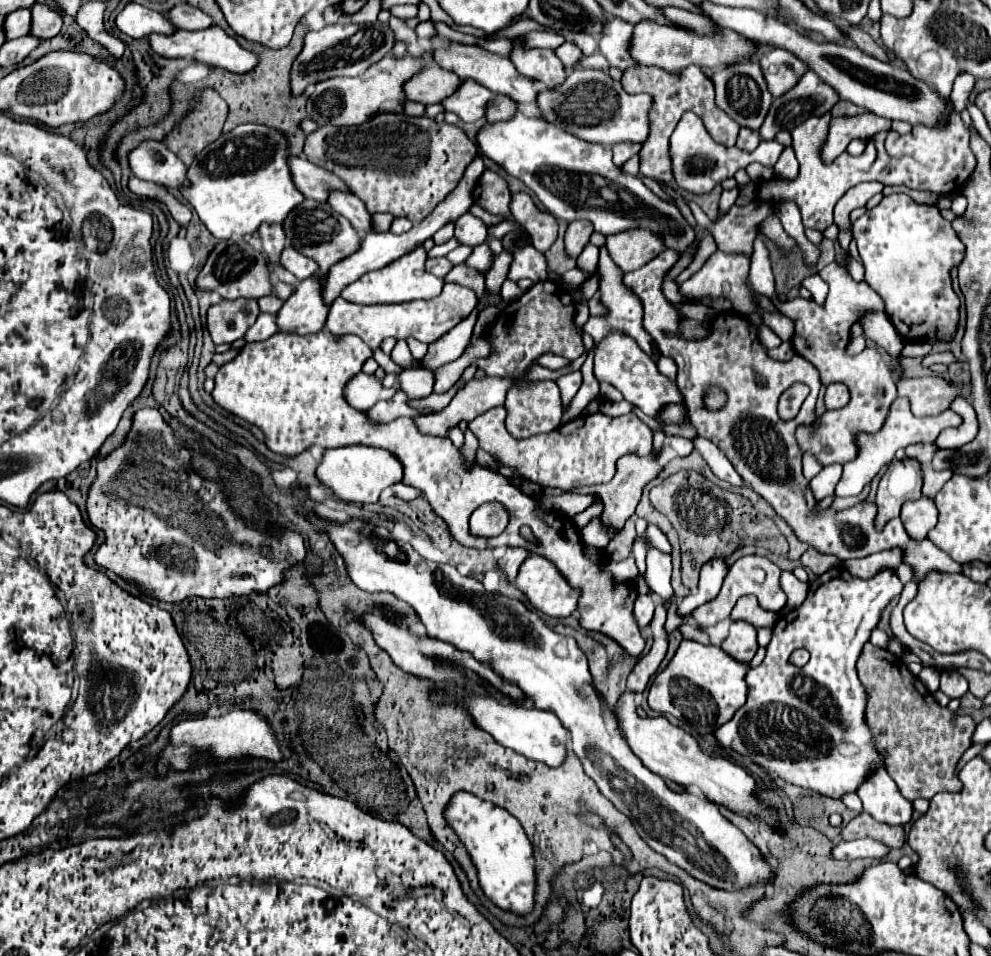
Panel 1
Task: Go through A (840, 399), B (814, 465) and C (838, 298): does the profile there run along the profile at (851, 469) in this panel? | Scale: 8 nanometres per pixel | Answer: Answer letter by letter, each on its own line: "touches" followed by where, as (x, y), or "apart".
A: apart
B: apart
C: touches (869, 432)

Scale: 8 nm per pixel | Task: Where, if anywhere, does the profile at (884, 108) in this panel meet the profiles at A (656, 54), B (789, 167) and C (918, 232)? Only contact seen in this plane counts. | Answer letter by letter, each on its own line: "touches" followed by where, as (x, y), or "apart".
A: touches (735, 32)
B: apart
C: apart

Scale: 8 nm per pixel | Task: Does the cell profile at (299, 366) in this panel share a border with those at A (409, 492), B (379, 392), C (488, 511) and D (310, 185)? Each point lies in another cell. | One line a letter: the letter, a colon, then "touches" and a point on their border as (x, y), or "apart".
A: touches (413, 486)
B: touches (348, 400)
C: touches (480, 506)
D: apart

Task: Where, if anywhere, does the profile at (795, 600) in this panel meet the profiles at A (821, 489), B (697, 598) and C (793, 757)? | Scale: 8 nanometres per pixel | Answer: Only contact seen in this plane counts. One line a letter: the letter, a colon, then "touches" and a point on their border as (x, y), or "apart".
A: apart
B: apart
C: touches (804, 600)

